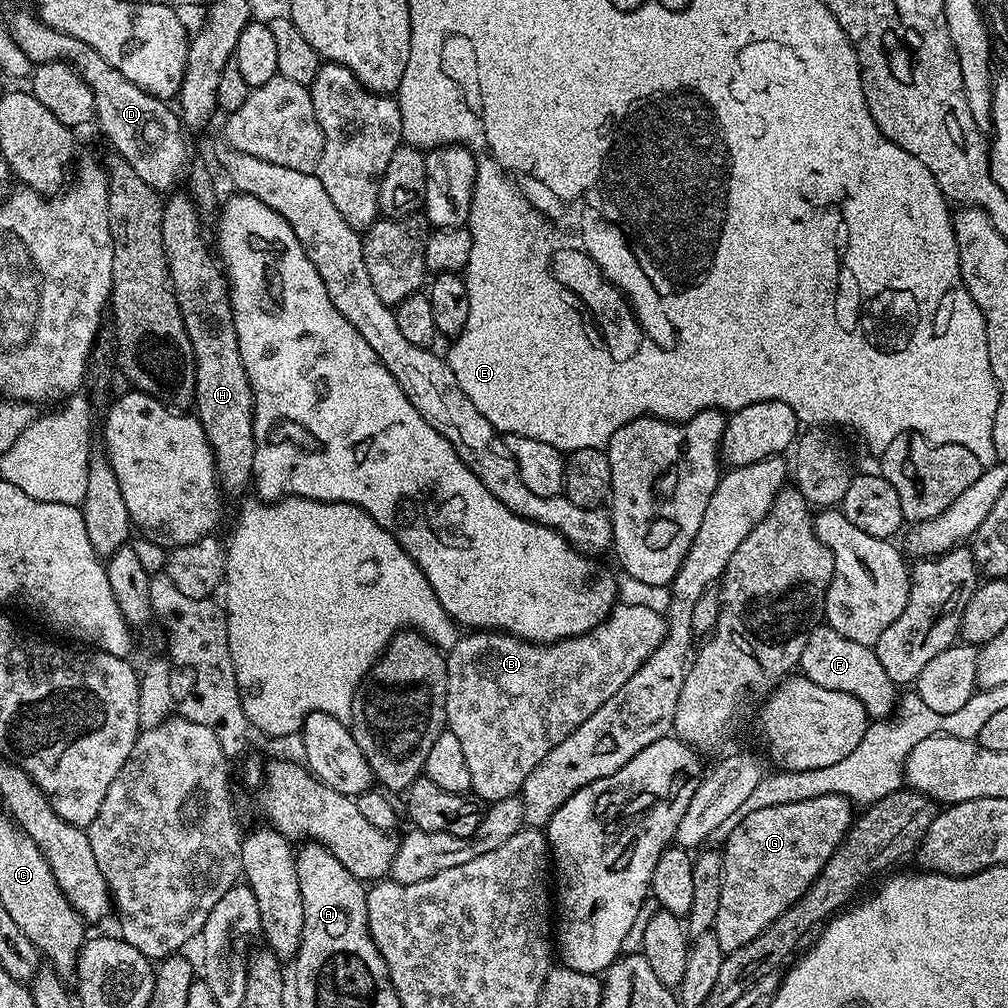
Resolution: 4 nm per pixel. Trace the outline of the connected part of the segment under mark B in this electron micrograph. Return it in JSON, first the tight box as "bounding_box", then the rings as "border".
{"bounding_box":[444,602,667,802],"border":[[[620,602],[613,607],[610,615],[601,620],[595,628],[584,632],[581,636],[569,636],[555,642],[533,642],[513,636],[504,630],[472,630],[467,633],[469,636],[461,635],[446,656],[448,677],[446,678],[444,719],[447,731],[452,732],[454,738],[458,738],[458,743],[462,745],[462,755],[465,756],[466,767],[470,770],[472,792],[484,802],[495,802],[517,795],[524,787],[526,778],[530,778],[532,771],[542,762],[542,758],[546,758],[546,754],[550,754],[550,750],[554,750],[554,746],[558,746],[558,742],[562,742],[573,730],[582,726],[582,722],[586,722],[586,718],[590,718],[590,714],[594,714],[594,710],[598,710],[598,706],[602,706],[606,702],[606,698],[614,698],[614,694],[618,694],[618,690],[622,690],[622,686],[626,686],[626,682],[630,682],[630,678],[650,658],[650,654],[654,654],[654,650],[662,642],[667,629],[667,619],[661,613],[659,616],[650,605]]]}

